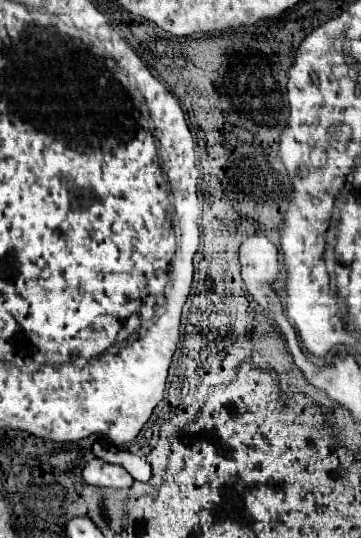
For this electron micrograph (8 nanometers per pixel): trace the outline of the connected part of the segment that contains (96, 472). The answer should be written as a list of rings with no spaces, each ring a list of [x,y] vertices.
[[[90,459],[86,463],[86,467],[84,467],[84,479],[90,485],[116,487],[116,489],[128,489],[134,483],[132,475],[124,467],[106,463],[102,459]]]

